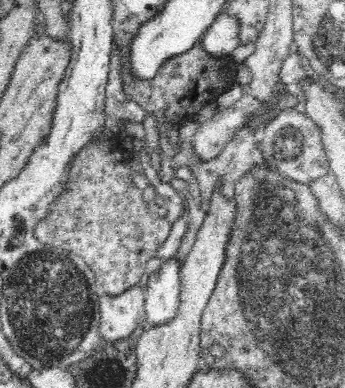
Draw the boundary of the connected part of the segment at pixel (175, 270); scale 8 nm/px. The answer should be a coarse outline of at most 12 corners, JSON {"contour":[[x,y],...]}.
{"contour":[[174,257],[149,275],[147,327],[178,313],[180,262]]}

